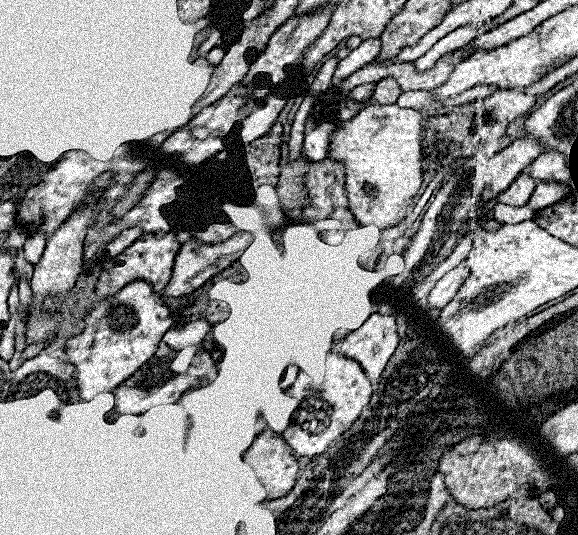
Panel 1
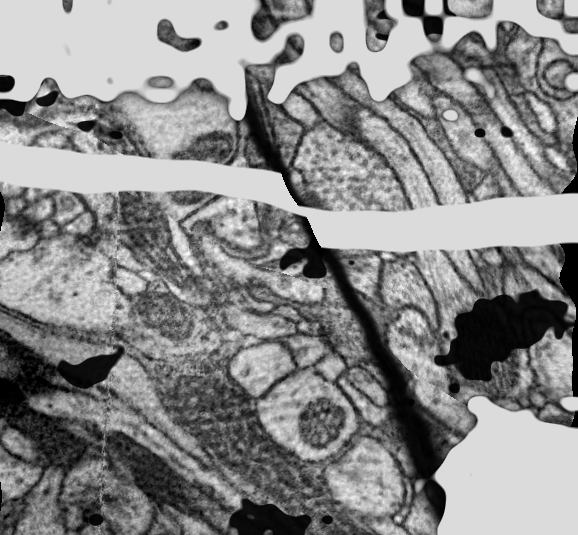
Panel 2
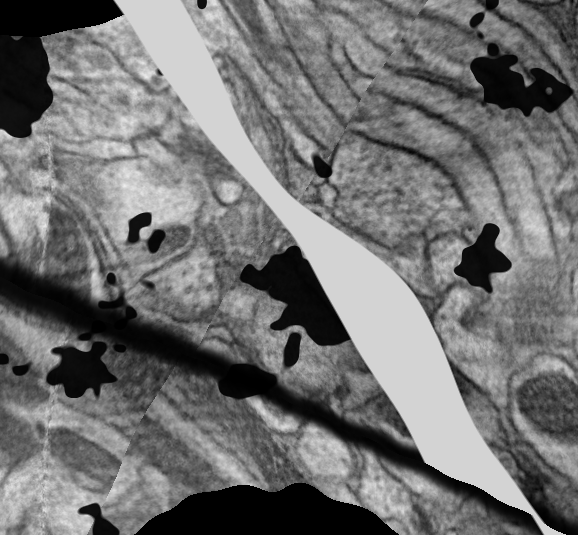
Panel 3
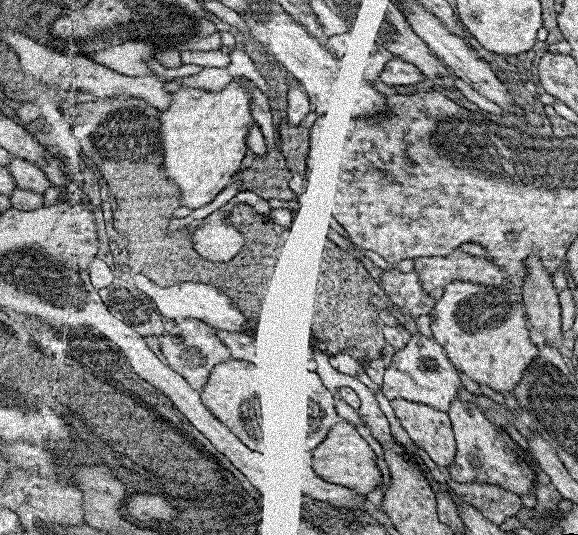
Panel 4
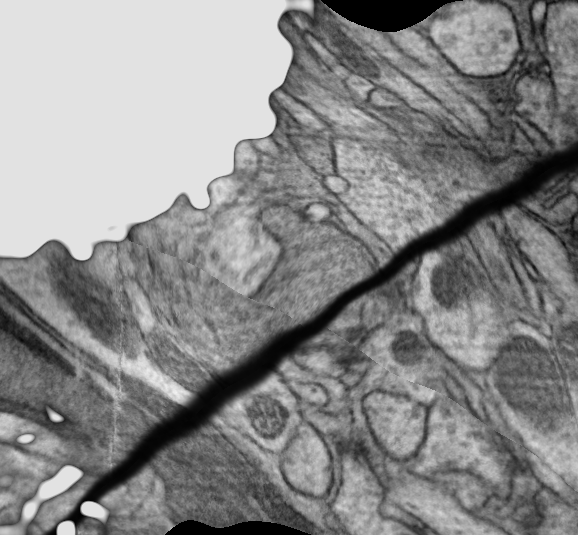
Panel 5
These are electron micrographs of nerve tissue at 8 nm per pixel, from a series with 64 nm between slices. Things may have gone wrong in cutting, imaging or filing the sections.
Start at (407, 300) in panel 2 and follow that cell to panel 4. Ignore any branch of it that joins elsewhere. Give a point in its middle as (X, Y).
(438, 273)

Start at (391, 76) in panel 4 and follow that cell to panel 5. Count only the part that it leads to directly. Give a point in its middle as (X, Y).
(381, 100)

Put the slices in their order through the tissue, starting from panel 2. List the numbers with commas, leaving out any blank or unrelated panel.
2, 3, 1, 5, 4

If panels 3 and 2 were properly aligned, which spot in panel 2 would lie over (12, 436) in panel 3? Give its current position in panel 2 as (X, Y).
(69, 438)

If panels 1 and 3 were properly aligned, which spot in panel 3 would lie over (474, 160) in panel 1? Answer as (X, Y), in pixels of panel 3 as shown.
(54, 202)

